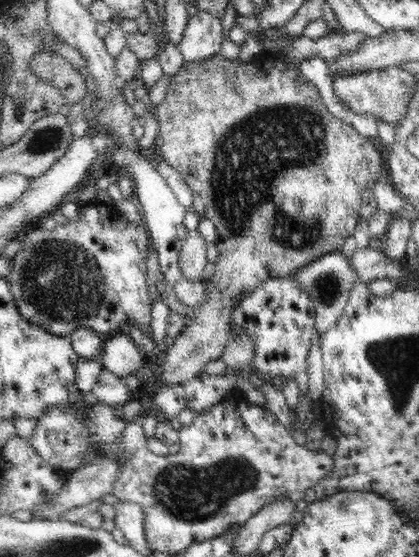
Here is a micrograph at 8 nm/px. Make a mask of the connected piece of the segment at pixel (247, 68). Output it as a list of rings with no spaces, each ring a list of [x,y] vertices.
[[[220,53],[214,54],[200,61],[183,61],[183,66],[177,74],[170,78],[170,86],[162,104],[154,111],[160,129],[158,140],[158,158],[171,165],[177,172],[181,173],[183,180],[191,187],[193,193],[193,209],[201,218],[211,220],[217,227],[218,259],[215,262],[215,273],[207,280],[207,300],[203,304],[193,306],[194,319],[185,318],[185,328],[174,340],[168,352],[162,356],[161,374],[159,380],[164,385],[183,384],[204,371],[206,364],[222,358],[223,349],[230,341],[231,313],[238,303],[238,298],[243,293],[254,291],[261,282],[274,278],[289,278],[296,270],[306,267],[316,258],[322,257],[328,252],[340,250],[348,236],[353,235],[357,224],[359,224],[361,210],[361,194],[372,188],[377,180],[384,178],[383,158],[380,150],[371,139],[363,137],[350,125],[344,124],[328,112],[327,106],[321,97],[316,85],[305,79],[299,71],[299,67],[287,67],[287,61],[281,56],[257,56],[252,61],[244,62],[239,58],[227,59]]]

